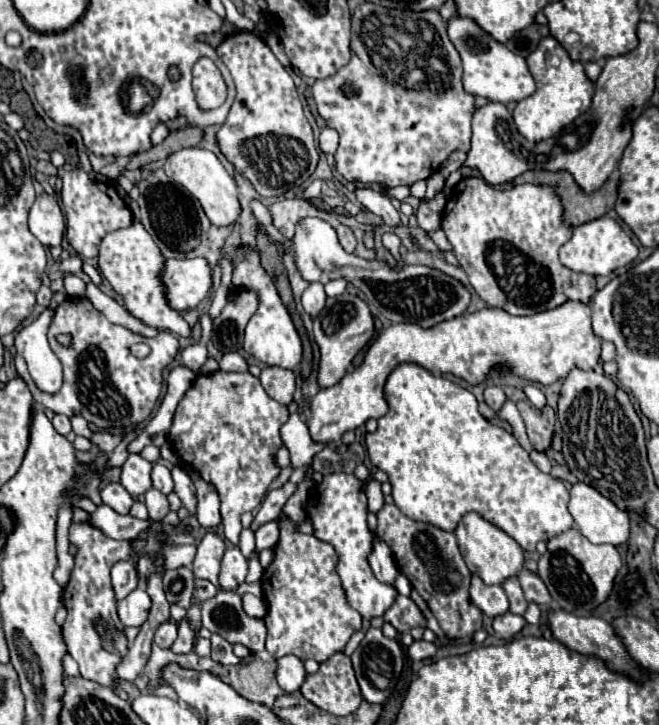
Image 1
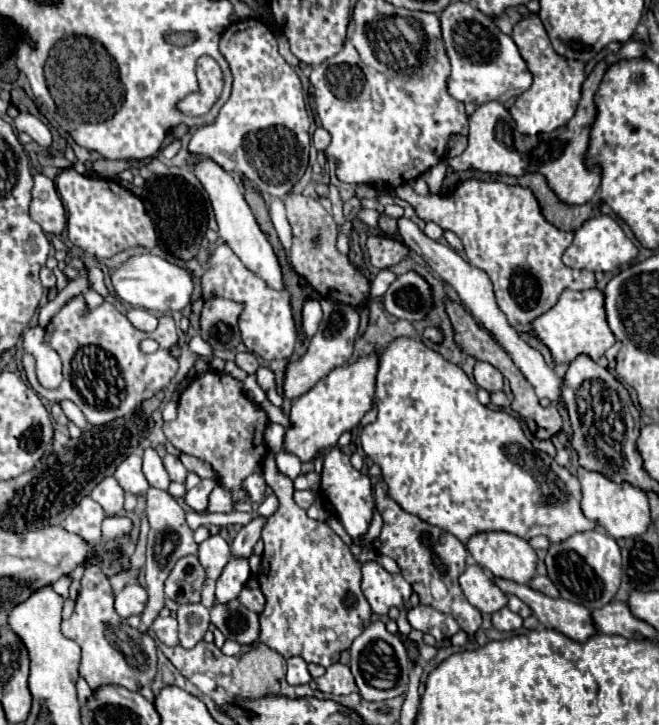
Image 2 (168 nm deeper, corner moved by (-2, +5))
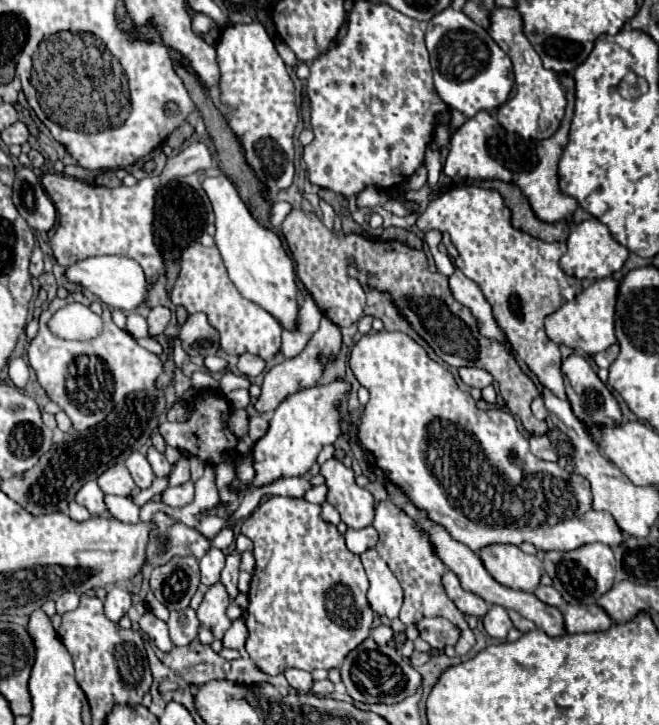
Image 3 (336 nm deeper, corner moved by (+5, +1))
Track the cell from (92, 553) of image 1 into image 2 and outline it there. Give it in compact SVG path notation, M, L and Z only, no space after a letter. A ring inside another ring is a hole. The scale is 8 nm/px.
M100 566L86 568L76 608L70 620L62 624L62 634L82 648L80 676L92 690L108 684L118 684L132 692L138 692L142 686L150 686L156 678L156 642L148 632L142 634L140 630L130 628L128 622L116 614L112 588Z

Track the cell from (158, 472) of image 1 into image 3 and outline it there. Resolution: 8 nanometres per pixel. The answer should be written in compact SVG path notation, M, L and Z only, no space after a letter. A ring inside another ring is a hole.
M133 452L133 454L127 458L125 464L127 464L127 468L129 468L129 472L131 472L135 484L137 484L141 490L145 490L145 488L149 488L149 486L153 484L155 474L153 474L153 470L151 470L147 458L145 458L141 452Z

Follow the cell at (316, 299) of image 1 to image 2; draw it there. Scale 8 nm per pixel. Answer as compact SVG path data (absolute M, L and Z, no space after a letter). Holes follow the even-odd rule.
M306 300L302 308L302 332L306 338L312 338L322 320L322 308L318 300Z

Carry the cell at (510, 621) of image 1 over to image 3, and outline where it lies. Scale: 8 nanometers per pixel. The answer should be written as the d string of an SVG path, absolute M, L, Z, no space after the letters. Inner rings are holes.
M491 606L489 612L483 618L483 626L485 626L485 630L487 630L489 636L505 640L507 632L509 632L509 628L513 624L511 624L511 620L507 616L507 610L503 606Z

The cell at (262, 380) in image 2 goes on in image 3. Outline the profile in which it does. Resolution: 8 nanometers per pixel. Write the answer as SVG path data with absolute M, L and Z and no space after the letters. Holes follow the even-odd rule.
M225 370L221 374L221 380L219 380L219 388L223 394L229 394L233 390L239 390L239 388L249 388L251 382L245 378L245 376L239 376L239 374L233 374L231 370Z

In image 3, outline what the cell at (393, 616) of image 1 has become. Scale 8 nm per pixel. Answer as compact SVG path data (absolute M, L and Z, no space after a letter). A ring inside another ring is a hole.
M423 618L417 624L419 636L435 650L443 650L447 644L455 646L459 640L459 630L447 618Z

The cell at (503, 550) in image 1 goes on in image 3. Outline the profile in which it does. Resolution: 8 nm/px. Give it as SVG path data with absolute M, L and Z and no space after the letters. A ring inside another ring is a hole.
M491 544L477 552L487 572L503 586L533 592L543 574L541 560L513 544Z

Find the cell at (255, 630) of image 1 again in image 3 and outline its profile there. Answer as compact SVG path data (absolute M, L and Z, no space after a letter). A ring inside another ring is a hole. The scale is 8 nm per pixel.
M237 618L231 622L231 626L227 628L225 636L223 636L223 646L225 648L233 648L233 650L243 650L247 642L247 626L245 626L245 618Z

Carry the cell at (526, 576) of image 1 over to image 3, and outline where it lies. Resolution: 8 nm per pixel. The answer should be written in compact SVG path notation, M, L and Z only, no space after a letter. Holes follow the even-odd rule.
M537 586L537 590L533 592L541 602L549 604L549 606L557 606L557 608L563 608L563 598L561 594L557 594L557 590L553 590L553 586Z

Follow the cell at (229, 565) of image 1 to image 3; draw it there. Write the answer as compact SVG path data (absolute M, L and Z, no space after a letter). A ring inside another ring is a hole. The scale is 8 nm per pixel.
M217 582L209 588L209 592L205 594L205 598L203 598L203 602L197 610L197 616L199 616L201 624L209 626L209 630L213 632L213 636L217 640L223 638L223 632L231 624L229 618L225 616L225 610L227 610L229 602L231 602L231 598L229 598L225 586L221 582Z

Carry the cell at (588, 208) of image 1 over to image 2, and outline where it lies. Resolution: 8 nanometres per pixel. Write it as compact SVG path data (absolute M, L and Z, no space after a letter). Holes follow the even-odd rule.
M524 174L520 178L512 178L512 176L494 176L494 180L506 182L506 184L518 184L524 188L530 188L536 194L536 200L540 202L542 214L544 218L548 218L548 222L552 222L556 228L560 230L568 230L574 232L578 230L588 218L592 218L594 214L598 214L598 206L594 204L582 204L582 206L568 206L562 204L556 194L552 192L552 188L548 186L546 178L542 174Z

